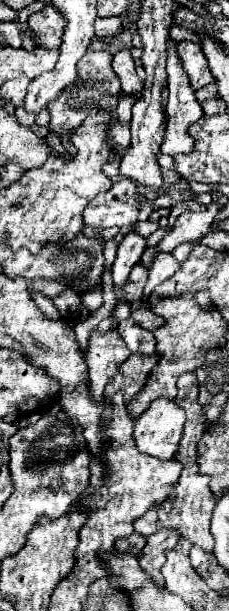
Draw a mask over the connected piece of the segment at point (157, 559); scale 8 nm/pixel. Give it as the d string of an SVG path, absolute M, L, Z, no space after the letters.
M163 530L163 532L155 532L155 534L147 536L147 544L143 548L143 556L141 556L139 564L143 566L143 570L147 574L153 576L153 580L155 580L155 584L159 584L159 588L163 588L161 566L165 562L165 552L175 548L179 538L181 538L179 532L171 532L171 530Z

